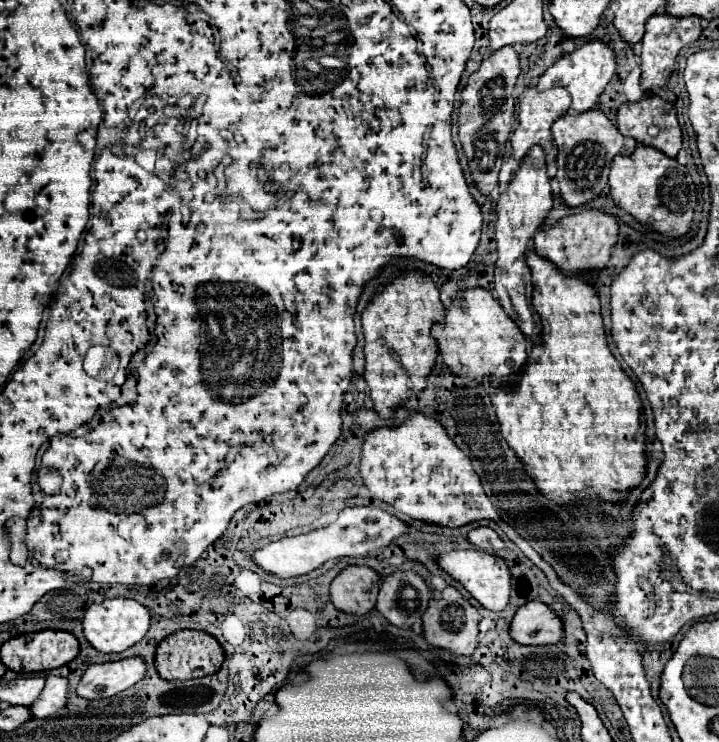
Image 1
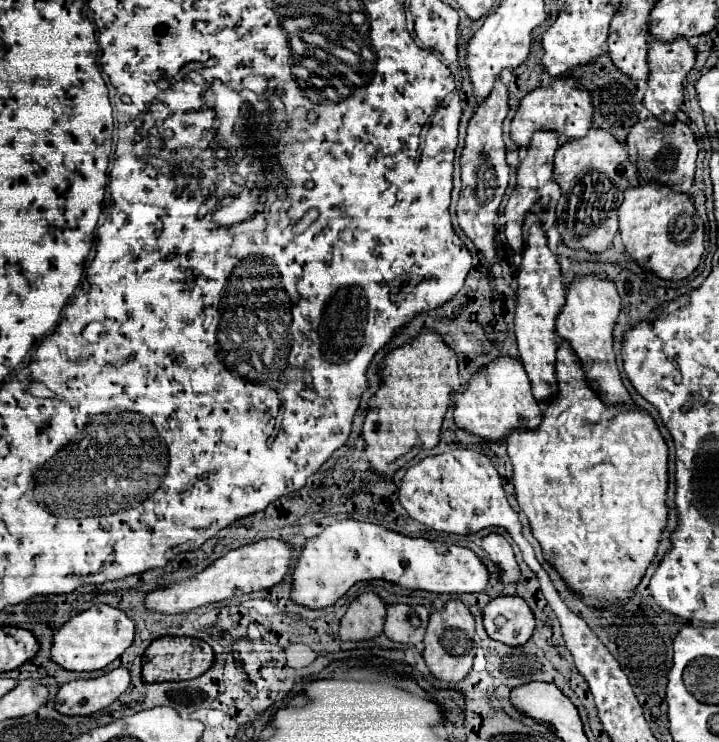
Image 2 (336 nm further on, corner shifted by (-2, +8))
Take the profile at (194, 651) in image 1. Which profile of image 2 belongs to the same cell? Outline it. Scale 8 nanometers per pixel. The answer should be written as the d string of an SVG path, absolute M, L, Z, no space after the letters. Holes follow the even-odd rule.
M161 636L149 644L143 654L143 680L145 682L173 682L173 680L189 680L207 672L215 662L213 648L189 636Z

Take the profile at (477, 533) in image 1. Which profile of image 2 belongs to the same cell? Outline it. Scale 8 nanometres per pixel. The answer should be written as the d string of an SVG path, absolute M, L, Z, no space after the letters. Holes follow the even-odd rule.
M489 534L481 540L483 550L489 554L491 562L501 568L503 582L515 582L519 578L519 564L515 560L511 544L501 534Z

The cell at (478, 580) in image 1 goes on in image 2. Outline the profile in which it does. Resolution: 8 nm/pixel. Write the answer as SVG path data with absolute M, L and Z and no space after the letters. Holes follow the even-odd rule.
M341 520L307 540L293 574L291 600L307 608L325 608L335 604L355 582L375 578L437 594L483 592L489 586L489 570L469 548L403 536L367 522Z

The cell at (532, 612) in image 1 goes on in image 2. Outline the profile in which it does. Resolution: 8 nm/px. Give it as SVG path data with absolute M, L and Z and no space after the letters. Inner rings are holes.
M499 596L483 610L487 634L507 646L525 644L535 630L535 616L521 596Z

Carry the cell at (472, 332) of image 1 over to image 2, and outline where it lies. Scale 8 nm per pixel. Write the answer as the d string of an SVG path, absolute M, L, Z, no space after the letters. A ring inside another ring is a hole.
M503 356L501 360L493 360L481 372L473 374L463 392L453 390L453 400L455 400L455 422L461 428L465 428L481 438L487 438L487 440L503 440L515 428L537 428L541 422L541 404L531 394L529 376L527 376L523 364L511 356Z

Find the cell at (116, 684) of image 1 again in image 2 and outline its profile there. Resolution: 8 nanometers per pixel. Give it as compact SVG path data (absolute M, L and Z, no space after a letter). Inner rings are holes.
M123 666L99 678L67 682L57 692L57 710L71 716L93 714L115 702L127 690L129 682L131 674Z

